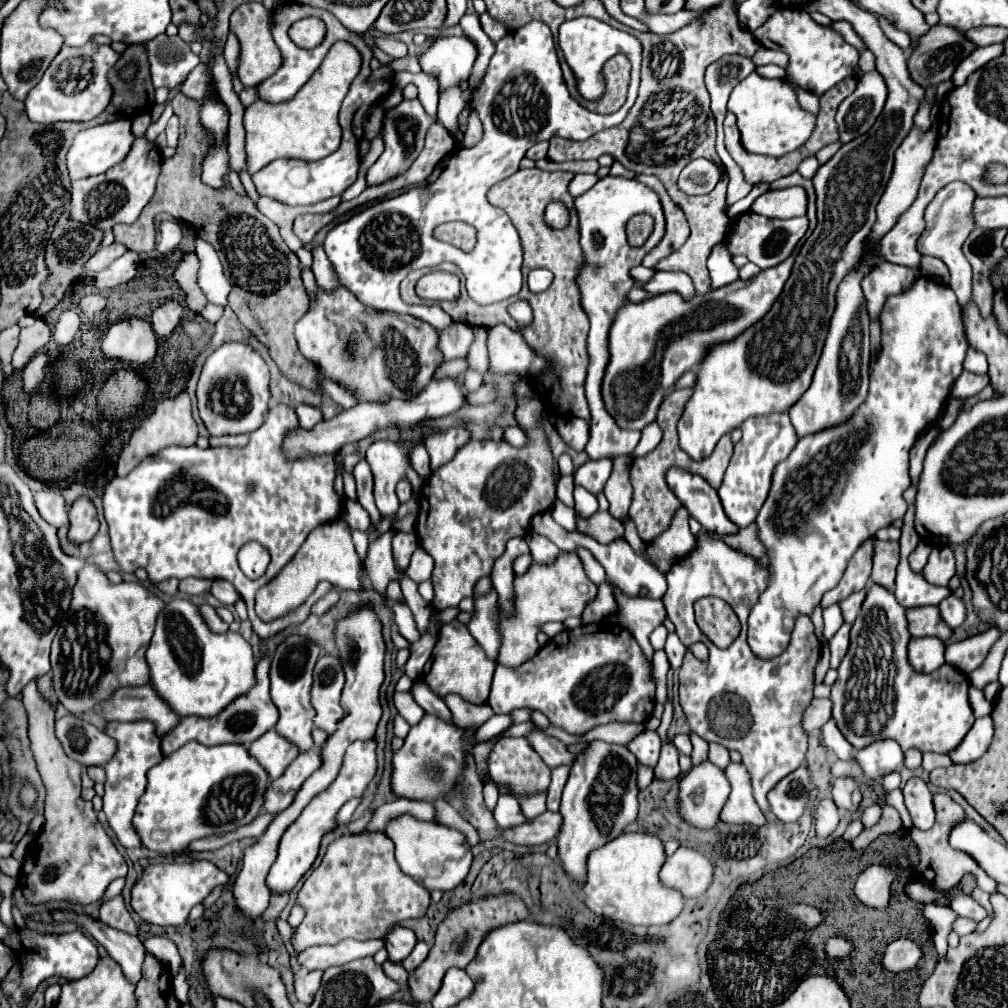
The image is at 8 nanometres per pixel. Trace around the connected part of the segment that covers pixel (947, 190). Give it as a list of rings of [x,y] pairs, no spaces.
[[[951,182],[947,186],[943,186],[937,194],[935,200],[929,202],[929,206],[925,208],[925,230],[921,232],[919,240],[917,240],[917,250],[923,256],[933,256],[939,258],[947,264],[949,272],[951,272],[951,290],[957,294],[959,306],[961,310],[967,308],[967,302],[971,300],[971,264],[965,258],[961,246],[967,240],[967,236],[971,234],[971,230],[975,228],[975,220],[973,220],[973,202],[975,202],[975,192],[969,184],[965,182]]]

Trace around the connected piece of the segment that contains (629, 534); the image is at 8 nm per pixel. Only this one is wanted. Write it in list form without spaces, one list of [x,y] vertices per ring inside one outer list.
[[[625,518],[625,522],[623,522],[623,526],[625,526],[625,540],[635,548],[635,552],[637,554],[643,554],[641,550],[645,548],[645,544],[643,544],[643,540],[637,536],[637,530],[635,530],[635,524],[633,524],[633,520],[629,520],[629,518]]]

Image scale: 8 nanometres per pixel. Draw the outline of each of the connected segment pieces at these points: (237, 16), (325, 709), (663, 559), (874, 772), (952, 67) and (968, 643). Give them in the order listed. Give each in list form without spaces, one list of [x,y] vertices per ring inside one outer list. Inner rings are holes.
[[[259,2],[241,4],[231,14],[231,30],[237,34],[239,44],[241,44],[241,54],[239,54],[239,80],[243,82],[245,88],[251,88],[251,86],[259,84],[261,80],[273,76],[281,68],[281,64],[283,64],[283,56],[281,56],[279,48],[275,46],[275,42],[271,38],[270,17],[271,12]]]
[[[325,654],[317,660],[313,670],[311,686],[311,706],[315,708],[315,726],[331,734],[337,728],[337,722],[343,716],[339,698],[345,686],[343,664],[337,656]]]
[[[679,508],[673,516],[669,532],[665,532],[665,536],[659,536],[659,540],[653,540],[647,548],[647,554],[651,556],[653,564],[661,572],[665,572],[665,564],[673,564],[675,558],[681,558],[693,546],[695,536],[689,530],[689,512],[685,508]]]
[[[879,740],[869,748],[857,750],[857,760],[867,778],[881,780],[903,766],[903,750],[893,740]]]
[[[937,24],[929,30],[929,36],[923,36],[923,44],[911,52],[907,64],[909,64],[909,74],[913,76],[913,80],[921,86],[937,86],[943,80],[949,80],[953,76],[953,72],[957,70],[957,66],[973,52],[977,50],[977,44],[967,40],[965,34],[957,28],[951,26],[943,26]]]
[[[991,626],[989,630],[985,630],[981,634],[975,634],[967,640],[949,644],[945,650],[945,654],[947,654],[945,660],[951,664],[957,664],[957,668],[961,668],[965,674],[969,674],[985,662],[989,650],[993,648],[993,644],[999,638],[1001,638],[1001,630],[997,626]]]

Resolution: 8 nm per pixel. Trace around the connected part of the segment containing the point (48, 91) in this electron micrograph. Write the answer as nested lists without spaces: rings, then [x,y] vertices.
[[[89,42],[81,48],[63,46],[51,66],[45,70],[43,80],[29,92],[25,110],[29,120],[37,124],[53,122],[87,122],[99,116],[113,98],[113,86],[107,72],[119,62],[121,54],[109,46]]]

